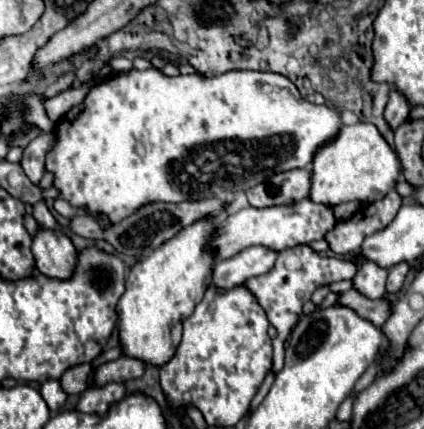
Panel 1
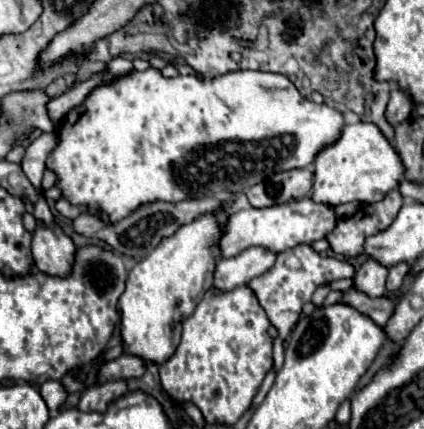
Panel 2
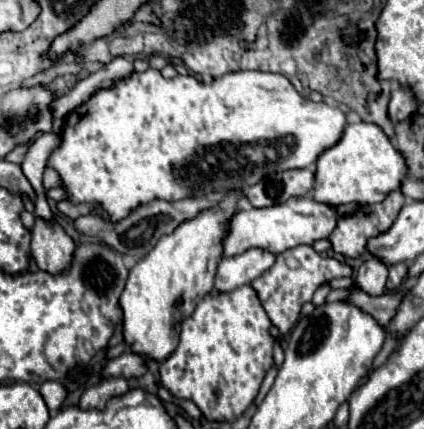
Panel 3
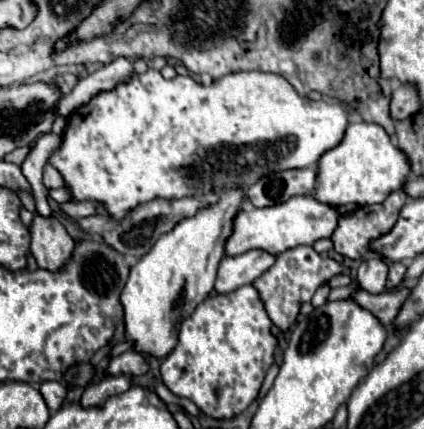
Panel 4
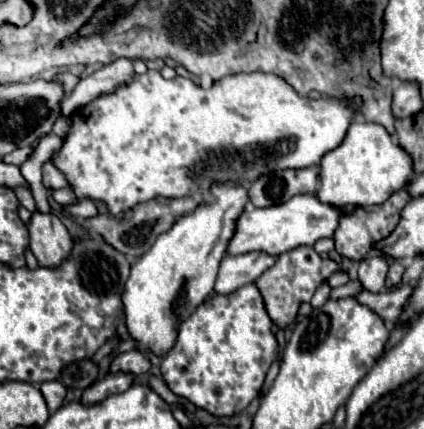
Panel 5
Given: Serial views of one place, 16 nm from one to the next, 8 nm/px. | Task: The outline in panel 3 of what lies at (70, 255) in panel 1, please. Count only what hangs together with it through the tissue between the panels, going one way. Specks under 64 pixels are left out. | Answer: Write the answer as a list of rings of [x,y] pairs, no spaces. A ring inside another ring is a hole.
[[[36,218],[32,228],[32,256],[38,268],[46,272],[64,272],[68,260],[72,260],[76,244],[58,224],[58,220]]]

